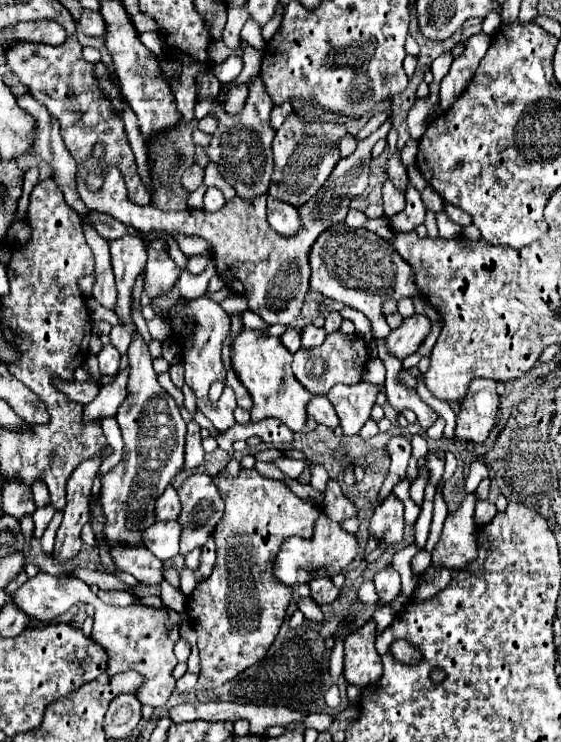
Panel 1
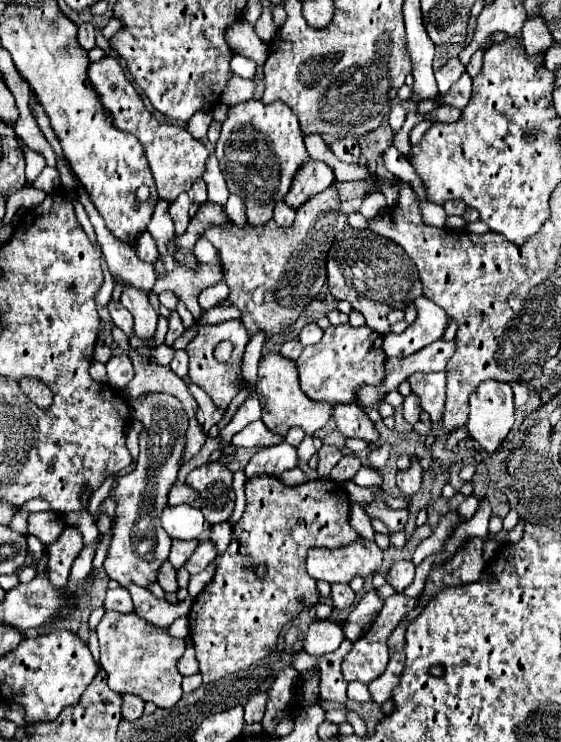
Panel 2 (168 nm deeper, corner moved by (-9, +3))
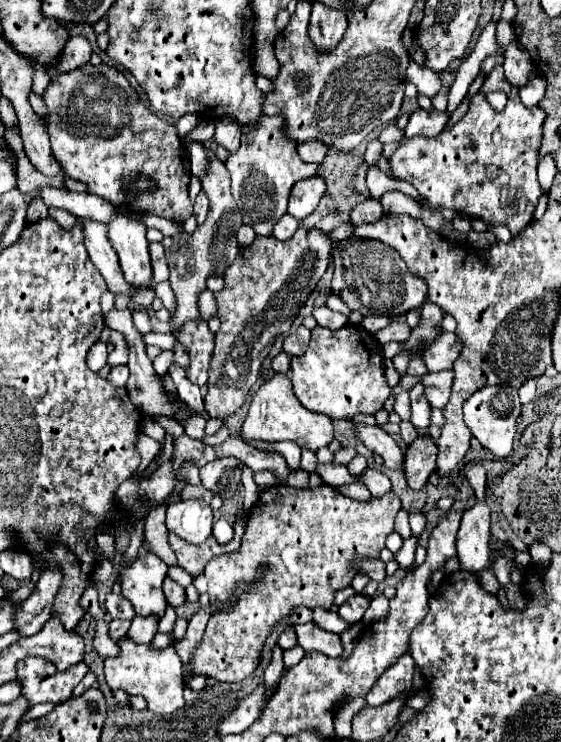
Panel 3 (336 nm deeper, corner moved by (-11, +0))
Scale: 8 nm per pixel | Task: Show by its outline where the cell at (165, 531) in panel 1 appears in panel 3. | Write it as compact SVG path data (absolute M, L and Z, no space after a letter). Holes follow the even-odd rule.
M200 499L170 505L166 527L188 543L204 543L212 535L212 507Z

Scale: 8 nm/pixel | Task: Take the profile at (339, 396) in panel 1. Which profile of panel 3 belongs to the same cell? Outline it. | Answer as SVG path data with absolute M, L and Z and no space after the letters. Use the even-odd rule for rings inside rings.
M442 331L440 337L436 337L436 345L432 345L432 349L428 349L424 355L424 363L428 371L434 373L434 371L450 369L456 357L460 355L460 349L462 349L462 341L456 337L456 333Z

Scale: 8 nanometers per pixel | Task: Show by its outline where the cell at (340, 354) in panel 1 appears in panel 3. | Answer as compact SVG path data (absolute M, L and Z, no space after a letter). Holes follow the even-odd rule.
M316 325L306 353L292 357L290 381L294 395L308 411L324 413L330 419L352 419L358 413L374 415L390 395L380 345L358 325L346 325L338 331Z

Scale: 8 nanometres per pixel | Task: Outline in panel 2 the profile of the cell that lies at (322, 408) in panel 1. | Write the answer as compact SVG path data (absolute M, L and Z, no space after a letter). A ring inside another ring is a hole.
M346 404L346 406L332 406L332 416L338 424L338 430L346 438L362 438L368 442L378 440L378 432L372 424L372 420L358 410L356 404Z

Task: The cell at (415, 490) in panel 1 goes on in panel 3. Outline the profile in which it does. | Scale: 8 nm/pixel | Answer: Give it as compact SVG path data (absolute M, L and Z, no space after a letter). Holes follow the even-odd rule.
M446 369L446 371L438 371L438 373L426 373L422 379L422 385L426 387L426 397L430 401L430 405L436 407L446 407L448 399L450 399L450 387L454 381L454 371Z

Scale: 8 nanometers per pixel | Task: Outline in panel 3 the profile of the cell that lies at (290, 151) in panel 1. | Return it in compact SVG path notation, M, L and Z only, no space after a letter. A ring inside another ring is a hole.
M308 177L298 181L290 193L288 213L298 221L306 219L318 207L318 201L322 199L324 191L326 191L326 183L322 177Z

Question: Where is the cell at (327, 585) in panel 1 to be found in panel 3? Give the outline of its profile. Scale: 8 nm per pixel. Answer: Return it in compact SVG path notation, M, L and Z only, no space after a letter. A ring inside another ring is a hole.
M354 595L354 597L350 597L342 607L340 607L340 617L344 619L344 621L348 621L348 623L358 623L360 619L362 619L362 615L364 615L364 611L368 609L368 605L370 605L370 599L368 597L364 597L364 595Z

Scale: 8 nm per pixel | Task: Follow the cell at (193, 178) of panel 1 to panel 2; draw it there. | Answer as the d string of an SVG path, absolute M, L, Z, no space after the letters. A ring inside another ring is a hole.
M198 178L198 182L194 182L194 186L190 188L188 196L190 196L192 202L204 204L204 202L206 202L206 182L204 182L202 178Z

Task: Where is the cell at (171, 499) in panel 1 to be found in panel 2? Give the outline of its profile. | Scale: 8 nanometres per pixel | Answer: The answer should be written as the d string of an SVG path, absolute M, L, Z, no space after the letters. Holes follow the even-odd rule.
M176 484L172 486L170 494L168 494L168 504L176 506L176 504L194 504L198 500L198 494L186 486L186 484Z

